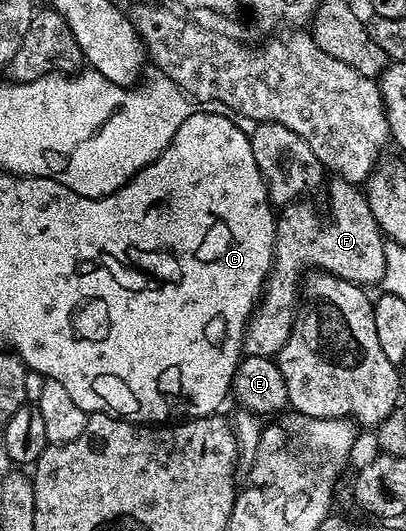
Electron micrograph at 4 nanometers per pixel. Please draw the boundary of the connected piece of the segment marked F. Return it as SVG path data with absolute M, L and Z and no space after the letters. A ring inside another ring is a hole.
M337 176L327 182L327 189L328 217L323 217L314 206L304 205L308 203L293 203L279 210L275 260L272 261L272 270L264 285L260 303L244 333L244 351L247 355L275 358L282 351L286 339L290 339L298 316L300 269L315 267L361 287L369 287L375 281L377 284L384 280L387 242L380 224L376 222L374 211L370 211L367 192L359 184Z

